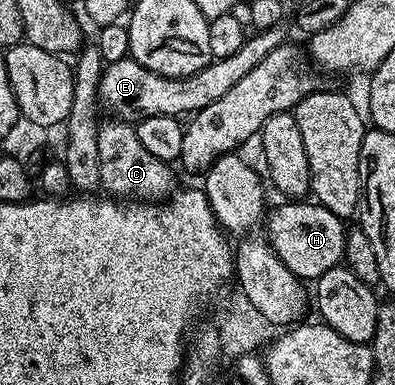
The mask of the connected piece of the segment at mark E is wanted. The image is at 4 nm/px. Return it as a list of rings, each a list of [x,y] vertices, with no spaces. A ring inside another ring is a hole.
[[[282,26],[264,31],[255,31],[247,37],[241,47],[235,53],[221,57],[212,58],[205,69],[201,69],[192,75],[186,75],[178,79],[177,77],[165,77],[145,69],[130,57],[108,63],[104,66],[101,74],[98,90],[98,100],[112,111],[114,118],[119,121],[138,121],[145,117],[165,117],[174,115],[176,117],[191,117],[196,112],[205,109],[207,105],[218,101],[222,96],[237,84],[245,74],[252,72],[254,68],[265,57],[272,53],[273,49],[285,43]]]

